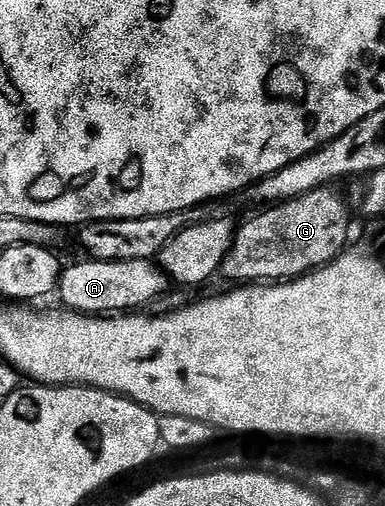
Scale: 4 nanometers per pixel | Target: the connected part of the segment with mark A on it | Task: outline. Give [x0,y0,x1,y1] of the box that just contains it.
[59,259,170,315]

